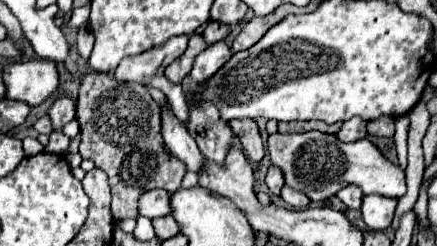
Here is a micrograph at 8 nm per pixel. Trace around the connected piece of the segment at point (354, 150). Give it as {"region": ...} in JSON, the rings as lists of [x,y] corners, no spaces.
{"region":[[[300,132],[300,134],[270,134],[268,152],[274,166],[284,172],[284,180],[298,192],[304,192],[314,202],[326,202],[348,184],[358,184],[364,194],[382,194],[400,198],[406,194],[406,176],[400,166],[394,166],[366,138],[356,142],[340,142],[334,134]]]}

